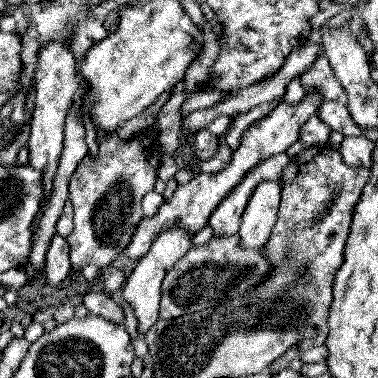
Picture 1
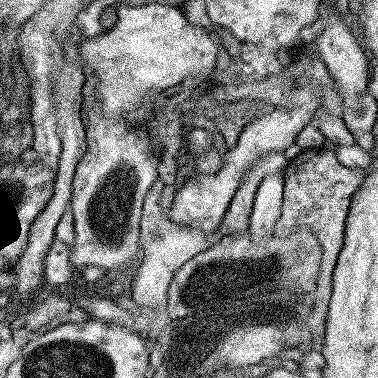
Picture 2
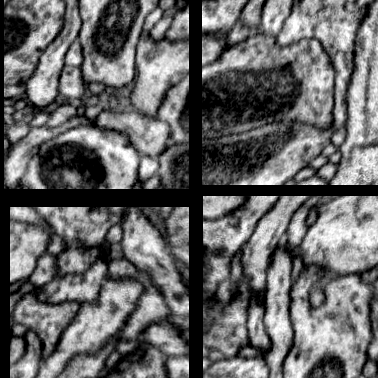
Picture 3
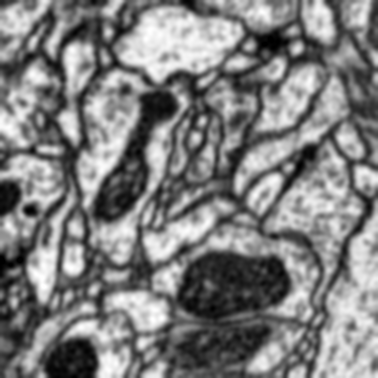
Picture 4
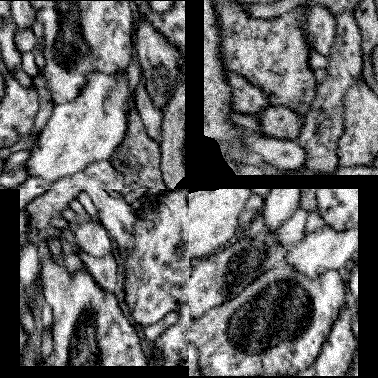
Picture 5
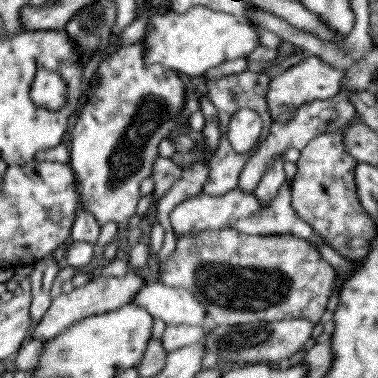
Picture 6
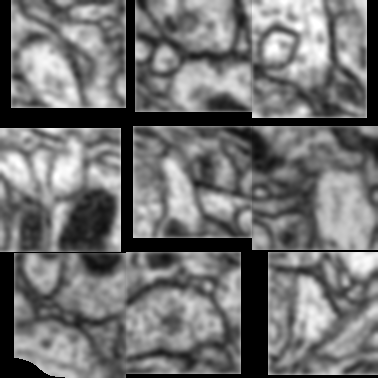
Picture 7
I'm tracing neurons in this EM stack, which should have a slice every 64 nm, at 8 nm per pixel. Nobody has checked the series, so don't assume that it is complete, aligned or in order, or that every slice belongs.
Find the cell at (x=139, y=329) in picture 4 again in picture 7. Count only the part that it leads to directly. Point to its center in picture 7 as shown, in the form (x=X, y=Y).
(x=66, y=177)

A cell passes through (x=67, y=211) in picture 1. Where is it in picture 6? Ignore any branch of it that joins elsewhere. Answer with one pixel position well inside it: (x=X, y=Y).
(x=85, y=226)

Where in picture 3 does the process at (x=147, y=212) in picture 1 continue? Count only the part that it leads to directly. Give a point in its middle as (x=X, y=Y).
(x=160, y=65)

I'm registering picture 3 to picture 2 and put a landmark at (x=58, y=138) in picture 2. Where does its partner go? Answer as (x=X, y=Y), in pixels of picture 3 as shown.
(x=270, y=336)

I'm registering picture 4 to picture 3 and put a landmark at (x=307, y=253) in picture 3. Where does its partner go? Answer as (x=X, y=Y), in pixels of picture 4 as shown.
(x=115, y=58)

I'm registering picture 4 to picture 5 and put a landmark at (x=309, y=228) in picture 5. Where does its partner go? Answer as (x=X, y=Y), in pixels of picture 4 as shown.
(x=151, y=335)

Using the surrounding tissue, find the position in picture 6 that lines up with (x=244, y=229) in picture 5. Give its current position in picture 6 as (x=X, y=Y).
(x=211, y=371)

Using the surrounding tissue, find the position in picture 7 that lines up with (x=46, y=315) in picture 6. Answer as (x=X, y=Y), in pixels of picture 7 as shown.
(x=78, y=21)

